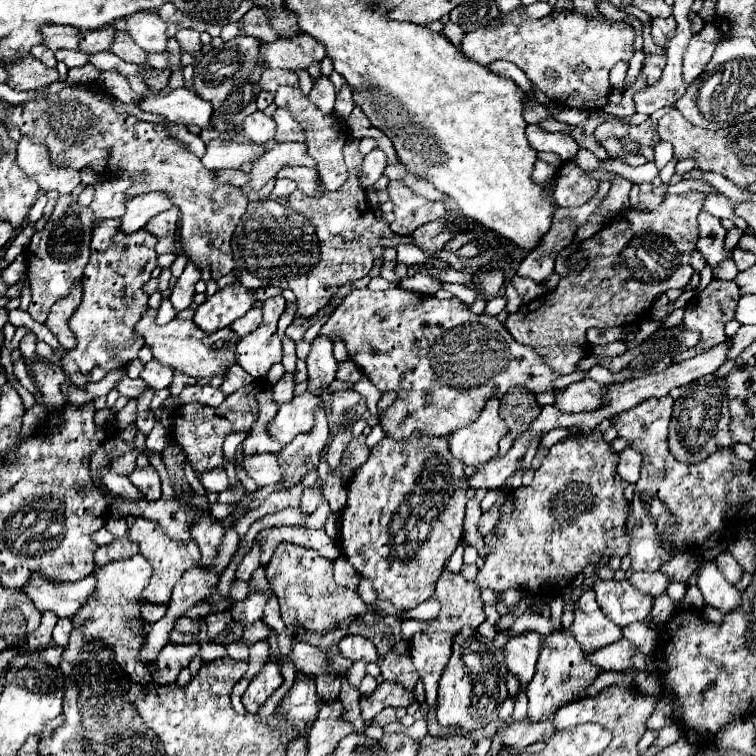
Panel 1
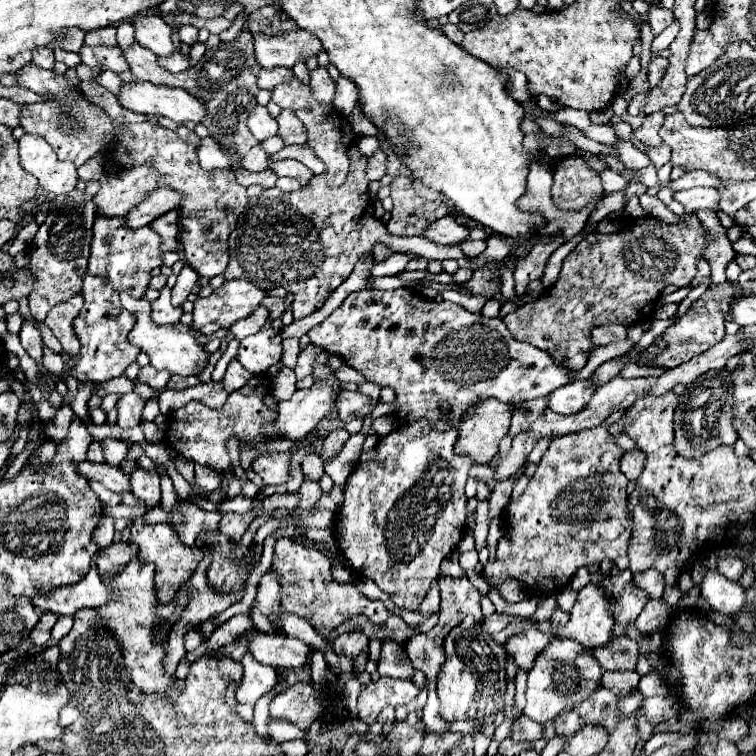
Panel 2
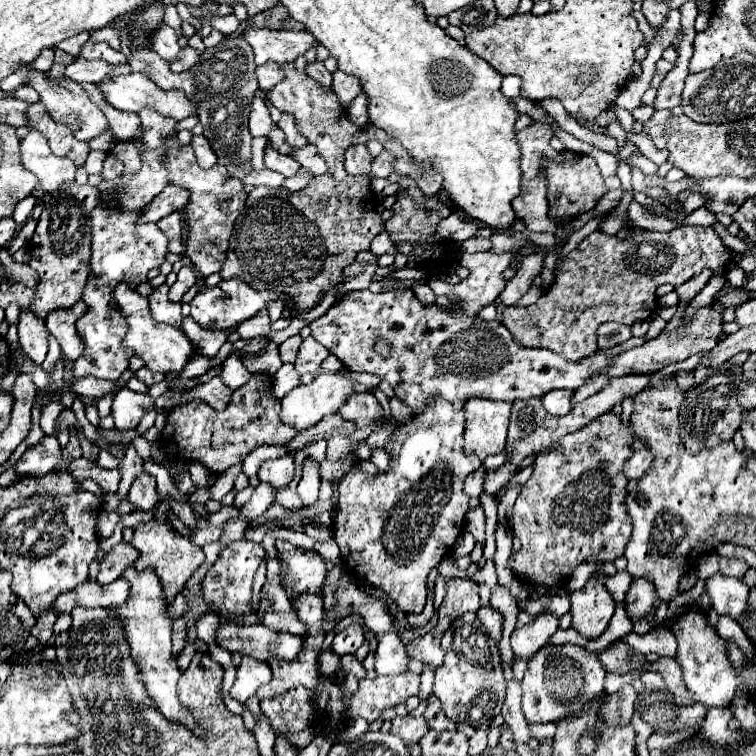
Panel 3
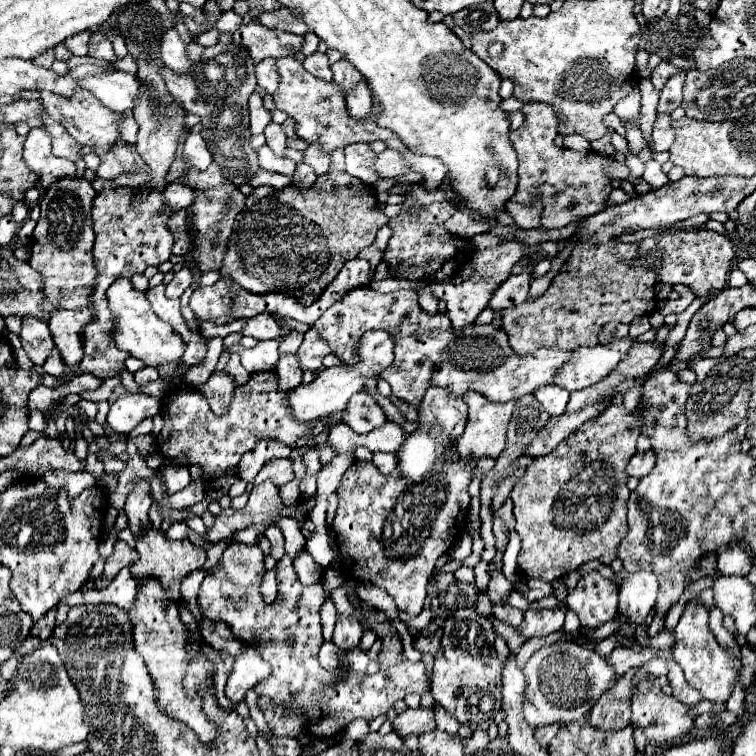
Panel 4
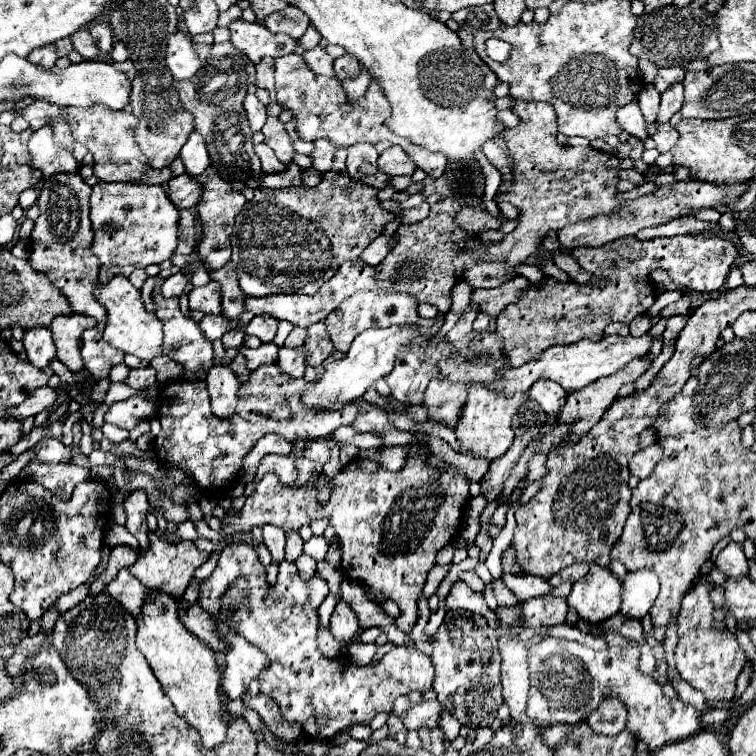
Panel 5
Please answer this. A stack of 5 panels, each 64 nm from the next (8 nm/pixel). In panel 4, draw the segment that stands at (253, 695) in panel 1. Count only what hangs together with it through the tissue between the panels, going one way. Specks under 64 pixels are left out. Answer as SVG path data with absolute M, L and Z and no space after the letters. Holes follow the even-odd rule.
M244 646L244 650L234 656L234 668L228 676L226 696L236 704L244 700L248 688L252 688L258 680L266 678L270 672L270 664L262 660L254 646Z

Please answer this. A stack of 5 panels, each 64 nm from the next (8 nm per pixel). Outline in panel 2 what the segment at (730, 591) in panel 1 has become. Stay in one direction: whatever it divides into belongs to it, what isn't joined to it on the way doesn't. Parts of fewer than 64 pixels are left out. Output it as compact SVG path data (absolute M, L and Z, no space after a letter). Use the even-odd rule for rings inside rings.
M712 570L704 576L700 584L702 596L708 600L712 610L726 614L726 616L736 616L742 610L744 604L744 588L738 582L728 580L720 572Z

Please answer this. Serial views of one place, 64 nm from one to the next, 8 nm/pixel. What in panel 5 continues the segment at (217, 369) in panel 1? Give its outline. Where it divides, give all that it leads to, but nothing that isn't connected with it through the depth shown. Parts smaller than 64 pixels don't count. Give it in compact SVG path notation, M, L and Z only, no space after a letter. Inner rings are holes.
M114 276L108 282L94 282L94 298L108 310L108 320L104 328L104 340L124 354L134 354L144 360L152 360L156 354L164 354L162 350L162 324L156 316L150 316L144 310L144 302L140 298L140 290L130 284L126 276Z

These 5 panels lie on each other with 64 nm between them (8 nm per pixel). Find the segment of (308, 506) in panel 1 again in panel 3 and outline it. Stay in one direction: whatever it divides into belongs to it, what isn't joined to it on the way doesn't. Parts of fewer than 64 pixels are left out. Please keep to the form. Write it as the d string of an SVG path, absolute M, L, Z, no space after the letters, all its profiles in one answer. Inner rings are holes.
M314 458L304 460L304 474L302 474L302 480L298 482L296 490L298 490L304 506L310 506L316 502L318 490L320 490L320 476L318 476L318 462Z

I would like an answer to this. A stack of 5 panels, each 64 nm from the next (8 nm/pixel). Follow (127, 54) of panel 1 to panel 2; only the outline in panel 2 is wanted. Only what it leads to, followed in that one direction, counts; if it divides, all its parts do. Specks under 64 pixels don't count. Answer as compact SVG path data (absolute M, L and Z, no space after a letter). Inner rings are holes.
M248 30L240 32L238 38L232 42L220 42L216 48L208 48L204 52L204 56L198 60L198 64L194 64L186 72L178 72L178 74L164 70L158 64L158 56L152 50L142 48L136 42L130 46L128 52L124 52L124 56L128 60L130 72L136 78L150 80L152 84L158 84L158 86L180 86L188 94L202 100L206 106L206 116L204 116L202 124L208 128L210 136L226 152L236 152L238 160L230 168L234 168L234 170L242 168L242 158L256 144L256 138L248 132L246 120L248 120L248 114L252 112L252 108L256 106L256 92L258 92L256 74L260 70L260 66L256 64L256 58L254 58L252 34Z

